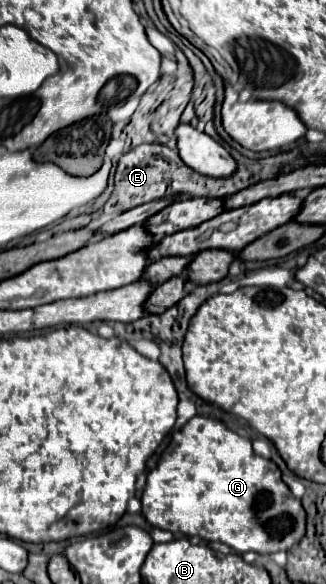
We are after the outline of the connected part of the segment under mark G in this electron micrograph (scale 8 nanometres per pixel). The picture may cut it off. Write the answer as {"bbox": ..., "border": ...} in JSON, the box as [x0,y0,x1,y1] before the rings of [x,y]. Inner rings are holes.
{"bbox":[142,415,306,553],"border":[[[202,415],[192,417],[182,429],[172,433],[156,469],[146,479],[142,515],[152,527],[220,541],[238,553],[288,551],[302,539],[306,527],[304,507],[292,497],[280,477],[280,469],[270,459],[256,455],[248,439],[230,431],[224,423]],[[282,513],[294,513],[294,529],[292,521],[282,517]]]}

